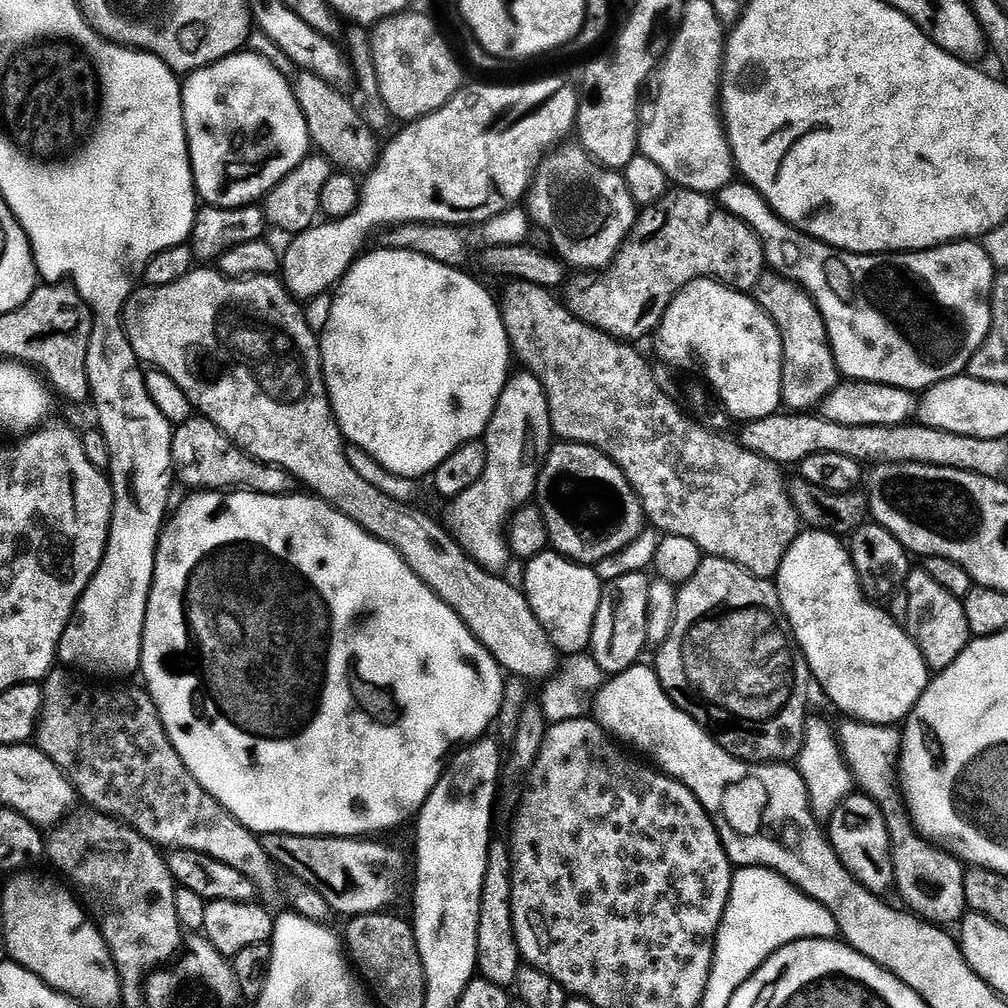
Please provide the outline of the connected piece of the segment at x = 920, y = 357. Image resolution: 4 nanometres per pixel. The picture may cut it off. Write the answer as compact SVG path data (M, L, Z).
M961 240L952 244L952 250L962 250L962 256L956 256L956 268L962 270L956 272L954 262L952 266L946 264L946 300L942 300L944 292L938 280L934 280L936 274L932 272L930 284L922 274L918 274L904 262L904 252L863 256L859 259L860 274L856 276L856 281L864 281L864 292L852 289L851 292L844 292L844 296L820 296L816 305L824 315L828 341L832 343L832 353L841 377L871 384L885 384L920 394L925 388L932 388L938 382L961 375L967 369L974 354L988 337L992 321L992 283L996 280L998 270L990 262L990 254L986 254L983 243Z

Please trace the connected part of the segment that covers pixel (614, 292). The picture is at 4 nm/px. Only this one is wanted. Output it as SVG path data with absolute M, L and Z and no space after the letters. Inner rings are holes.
M672 190L657 204L647 205L637 215L636 225L624 240L616 257L607 268L580 270L563 285L563 303L576 319L625 342L651 337L659 328L670 302L690 282L717 280L735 292L751 293L765 275L764 247L756 231L734 214L730 214L711 195L687 190Z

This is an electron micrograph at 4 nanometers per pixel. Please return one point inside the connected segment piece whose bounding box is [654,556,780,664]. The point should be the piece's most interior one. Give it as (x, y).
(716, 579)

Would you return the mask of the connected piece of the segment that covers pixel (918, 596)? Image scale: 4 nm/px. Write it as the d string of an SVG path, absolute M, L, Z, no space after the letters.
M921 570L909 571L903 591L908 592L908 636L918 646L922 658L933 673L945 672L959 656L964 655L966 646L973 639L966 622L963 599L950 594L934 578Z

